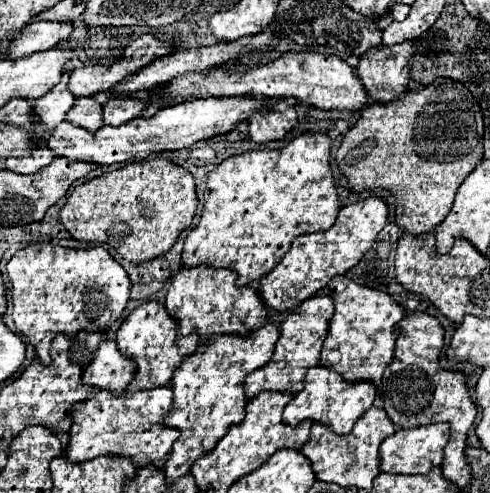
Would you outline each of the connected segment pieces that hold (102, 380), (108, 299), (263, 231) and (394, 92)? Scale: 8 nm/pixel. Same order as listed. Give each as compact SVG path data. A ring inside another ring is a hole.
M106 340L98 346L94 360L84 370L82 382L96 388L108 388L112 392L124 392L128 382L134 378L134 370L134 360L118 352L114 340Z
M46 242L28 244L10 258L8 278L12 284L12 316L16 330L30 340L30 344L36 348L38 358L42 358L44 364L50 364L50 342L58 332L72 336L78 330L108 330L122 316L130 298L130 278L126 270L102 246L64 248Z
M310 132L282 148L250 150L228 156L208 176L200 222L186 238L184 266L210 264L238 272L238 286L266 276L290 250L298 234L328 230L340 210L336 180L330 168L330 138Z
M402 42L396 46L378 46L374 50L368 50L360 58L360 64L356 66L356 76L362 80L364 90L372 102L390 102L408 90L408 84L410 84L408 58L414 52L416 48L412 42Z

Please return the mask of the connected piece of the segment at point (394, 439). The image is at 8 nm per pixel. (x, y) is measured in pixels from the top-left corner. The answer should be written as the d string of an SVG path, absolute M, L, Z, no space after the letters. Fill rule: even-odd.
M428 424L418 428L400 428L390 438L386 438L380 446L380 468L382 472L392 474L426 474L432 466L440 466L444 458L444 446L448 442L450 426L442 424Z

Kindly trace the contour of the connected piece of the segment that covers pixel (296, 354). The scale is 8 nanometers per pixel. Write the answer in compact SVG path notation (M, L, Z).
M318 294L312 296L308 300L304 300L292 314L288 314L288 318L280 324L280 338L276 342L276 350L272 360L254 370L246 382L246 398L254 398L258 392L262 390L292 390L292 392L300 392L304 386L304 376L312 366L320 364L320 350L322 350L322 342L328 334L328 324L330 318L334 316L334 300L330 298L330 294Z

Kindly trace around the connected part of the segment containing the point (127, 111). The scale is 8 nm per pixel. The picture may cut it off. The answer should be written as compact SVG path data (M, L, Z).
M122 96L122 98L110 98L104 104L104 124L108 126L120 126L136 118L144 108L144 102L132 96Z

